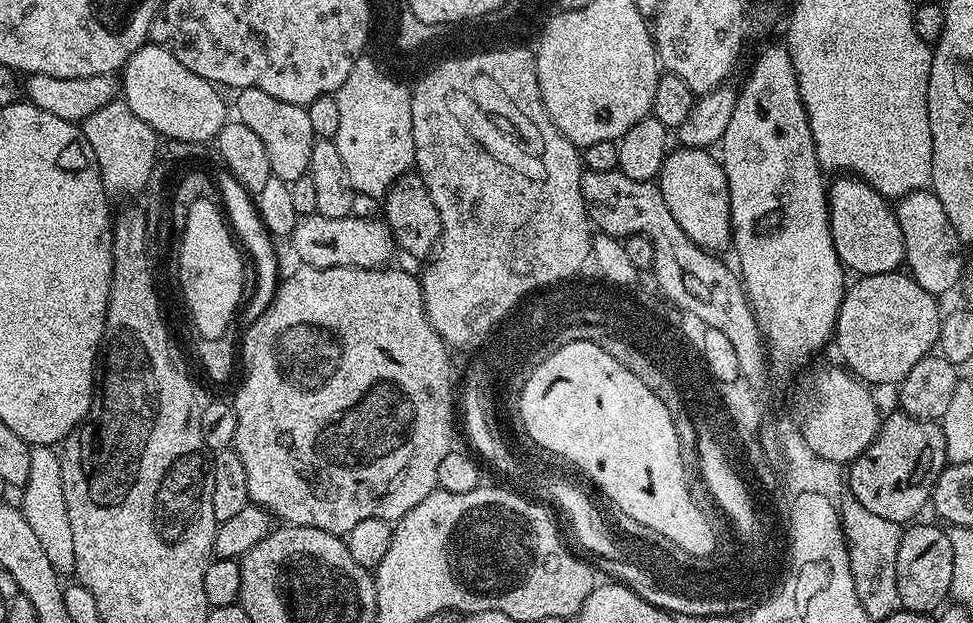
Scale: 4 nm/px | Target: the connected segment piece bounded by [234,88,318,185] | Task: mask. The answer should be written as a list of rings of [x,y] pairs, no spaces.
[[[241,88],[235,96],[235,119],[241,124],[250,126],[250,130],[258,134],[262,146],[266,146],[266,158],[270,158],[272,175],[282,178],[288,185],[298,178],[309,175],[312,147],[315,146],[318,137],[314,126],[310,126],[307,107],[282,102],[282,98],[274,98],[274,94],[266,94],[266,90],[261,88]]]

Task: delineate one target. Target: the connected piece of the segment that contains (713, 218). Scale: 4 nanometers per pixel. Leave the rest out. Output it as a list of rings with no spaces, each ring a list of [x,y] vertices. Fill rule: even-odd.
[[[683,146],[669,151],[664,159],[664,165],[658,177],[658,187],[662,198],[666,198],[666,206],[670,209],[670,214],[674,214],[674,222],[686,230],[686,238],[690,242],[697,244],[699,248],[713,254],[719,253],[719,248],[728,248],[732,238],[732,219],[730,218],[730,190],[728,189],[728,179],[724,173],[723,163],[716,160],[713,154],[706,148],[685,148]]]

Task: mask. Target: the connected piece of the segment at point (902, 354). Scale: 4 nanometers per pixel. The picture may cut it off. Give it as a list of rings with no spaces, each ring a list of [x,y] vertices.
[[[900,270],[862,276],[855,282],[857,284],[853,288],[851,285],[845,291],[844,300],[840,303],[834,333],[834,344],[836,340],[836,348],[844,359],[843,367],[857,380],[868,386],[873,386],[872,384],[899,385],[900,381],[906,378],[906,374],[914,370],[916,363],[937,347],[942,319],[942,311],[940,312],[939,306],[936,305],[939,304],[937,297],[922,290],[922,286],[918,286],[918,282],[911,275]]]

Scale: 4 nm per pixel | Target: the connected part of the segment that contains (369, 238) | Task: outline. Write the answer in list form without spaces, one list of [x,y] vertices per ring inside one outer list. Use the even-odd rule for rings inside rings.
[[[320,215],[299,217],[290,237],[292,248],[301,265],[309,268],[383,268],[393,259],[392,231],[380,218],[349,215],[326,218]]]

